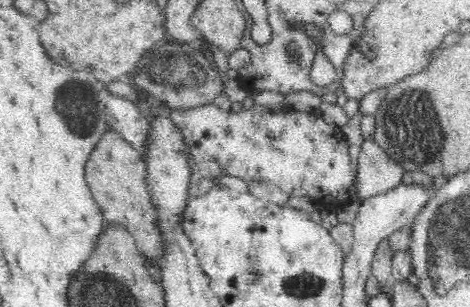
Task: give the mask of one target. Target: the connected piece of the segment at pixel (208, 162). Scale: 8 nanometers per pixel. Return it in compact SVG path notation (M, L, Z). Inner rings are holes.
M253 101L253 106L247 108L247 110L241 109L240 112L234 112L227 108L218 107L217 105L211 104L201 104L199 106L191 106L185 109L177 109L171 108L169 112L169 117L167 117L171 123L173 123L173 127L175 130L179 132L181 135L181 141L184 142L184 146L187 149L187 153L191 157L191 161L193 162L194 167L191 168L193 172L199 174L200 177L214 178L219 175L235 175L244 179L245 182L249 182L251 179L256 179L260 182L263 181L272 181L277 187L281 188L281 190L289 196L295 197L311 197L314 200L320 199L325 196L334 197L334 201L339 204L341 207L343 204L346 204L352 194L352 187L354 184L353 180L353 170L351 169L351 156L348 151L348 144L343 136L341 136L341 129L339 127L333 127L333 125L329 125L329 128L325 130L325 126L323 126L323 130L321 130L321 126L317 126L315 122L319 122L319 117L317 114L307 113L304 111L295 111L291 108L284 107L279 112L273 112L271 109L267 107L261 106L261 104L256 104Z

